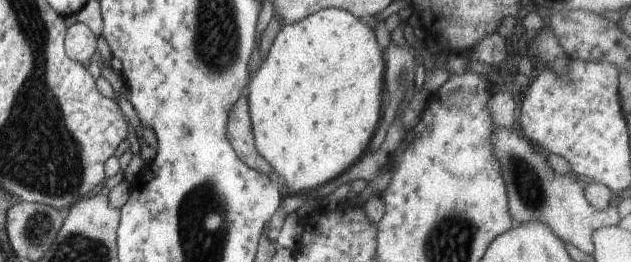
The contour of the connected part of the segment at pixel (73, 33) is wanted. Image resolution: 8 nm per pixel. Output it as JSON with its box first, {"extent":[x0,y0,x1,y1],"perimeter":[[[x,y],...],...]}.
{"extent":[64,22,98,63],"perimeter":[[[77,22],[67,28],[64,48],[71,59],[83,63],[98,49],[98,37],[87,24]]]}

